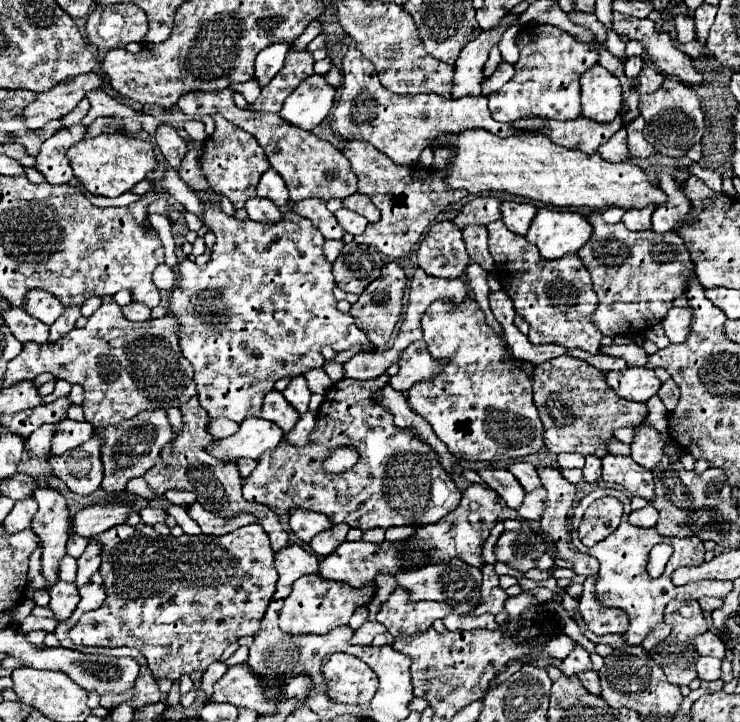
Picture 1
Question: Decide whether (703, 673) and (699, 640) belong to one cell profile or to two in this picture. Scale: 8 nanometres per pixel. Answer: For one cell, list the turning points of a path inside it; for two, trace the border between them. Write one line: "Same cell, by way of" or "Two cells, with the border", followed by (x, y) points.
Two cells, with the border (699, 655), (717, 657), (718, 659), (723, 660)

